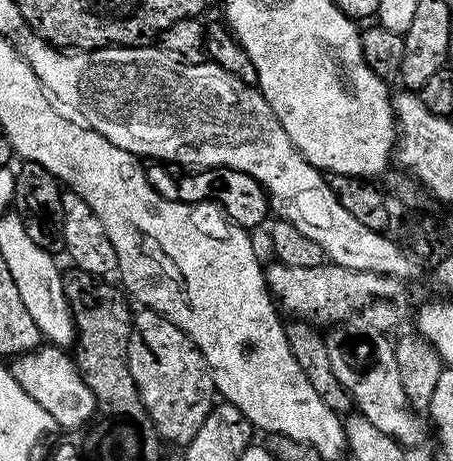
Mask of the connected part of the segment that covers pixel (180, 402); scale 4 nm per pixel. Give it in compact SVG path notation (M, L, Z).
M147 308L141 309L132 319L132 335L130 336L130 344L128 345L128 367L130 368L130 376L134 376L134 384L138 388L138 392L142 396L142 404L145 405L146 412L153 418L153 424L159 431L161 439L165 443L168 442L180 442L179 444L187 444L191 438L196 434L196 430L206 420L206 416L211 412L212 407L216 405L218 401L218 395L216 392L216 385L212 379L212 369L206 364L206 360L202 356L202 352L192 343L189 338L179 330L173 322L162 314L156 313L155 310L149 310Z

